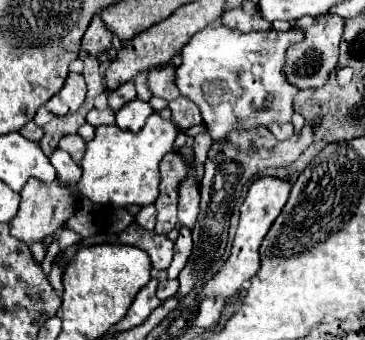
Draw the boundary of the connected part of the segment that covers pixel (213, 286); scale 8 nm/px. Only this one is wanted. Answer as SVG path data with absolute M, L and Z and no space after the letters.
M264 176L264 178L258 178L252 182L252 186L248 188L246 200L240 206L240 224L236 230L236 238L232 244L230 258L226 260L222 270L210 282L206 282L206 286L198 294L198 300L204 300L206 296L222 296L224 300L230 300L232 294L236 294L240 288L244 288L244 284L256 274L256 270L260 268L258 246L260 246L262 238L266 236L266 232L270 230L272 222L282 212L286 200L290 196L290 188L292 188L292 184L288 180L272 178L272 176Z

